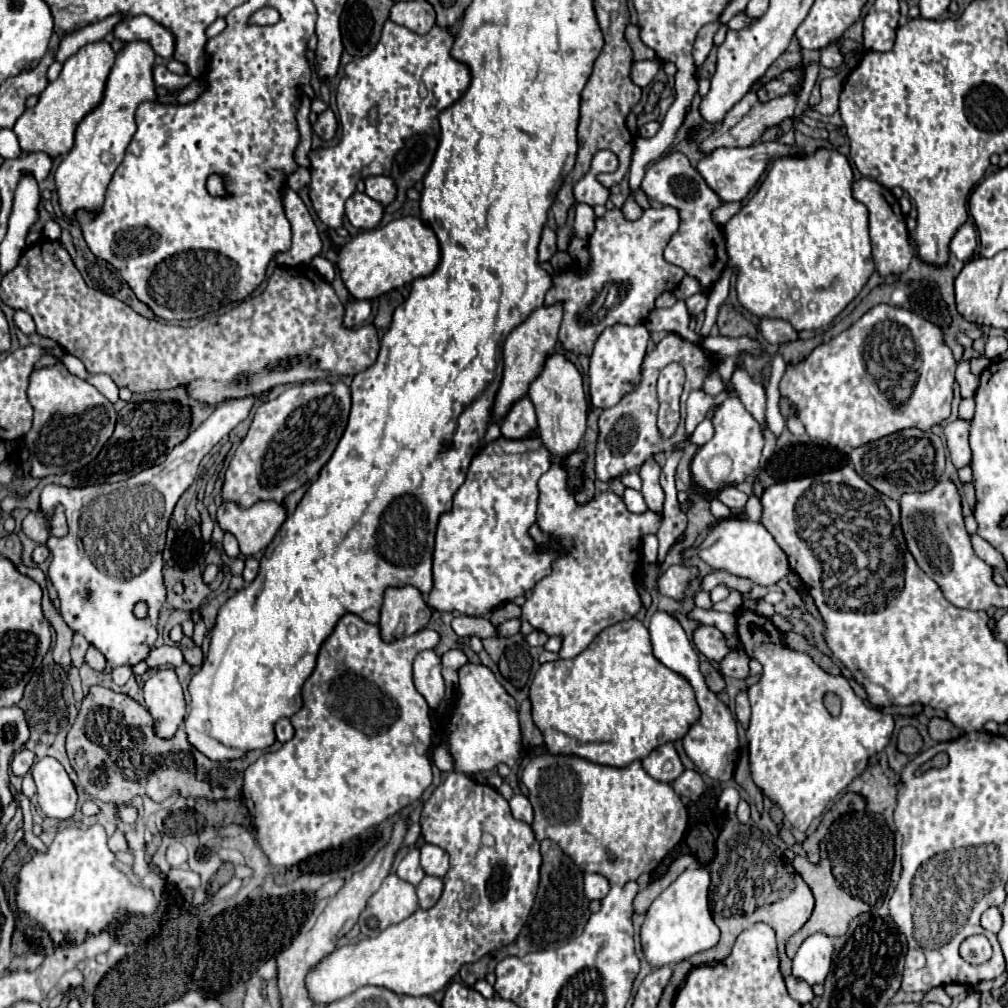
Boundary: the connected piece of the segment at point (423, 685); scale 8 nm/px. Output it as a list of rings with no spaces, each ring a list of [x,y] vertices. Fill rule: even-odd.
[[[432,649],[420,651],[414,659],[414,685],[430,709],[438,709],[438,705],[444,701],[446,685],[442,679],[442,665],[440,657]]]

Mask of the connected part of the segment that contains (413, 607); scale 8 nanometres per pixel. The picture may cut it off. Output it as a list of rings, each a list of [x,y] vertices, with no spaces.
[[[388,587],[384,591],[384,605],[380,611],[380,635],[384,641],[394,639],[394,631],[406,613],[410,613],[410,635],[422,629],[430,619],[430,609],[416,587]]]

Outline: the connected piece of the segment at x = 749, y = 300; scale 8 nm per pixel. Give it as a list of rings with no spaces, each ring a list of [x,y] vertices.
[[[820,147],[812,155],[778,157],[772,163],[754,197],[724,227],[728,265],[738,273],[738,299],[750,313],[784,319],[796,331],[820,329],[862,291],[876,265],[870,249],[868,209],[852,197],[852,183],[852,167],[836,149]]]

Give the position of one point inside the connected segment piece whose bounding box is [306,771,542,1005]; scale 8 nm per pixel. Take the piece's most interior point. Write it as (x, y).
(419, 956)

